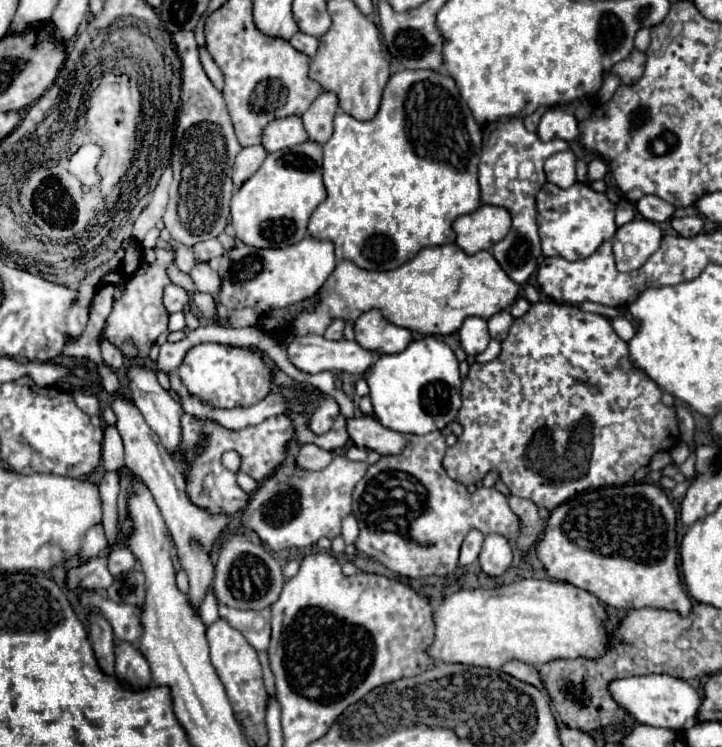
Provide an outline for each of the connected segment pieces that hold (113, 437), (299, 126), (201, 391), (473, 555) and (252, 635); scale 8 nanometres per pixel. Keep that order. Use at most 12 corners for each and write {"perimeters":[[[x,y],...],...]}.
{"perimeters":[[[105,426],[102,466],[123,466],[123,442],[115,426]],[[299,116],[273,120],[263,128],[267,152],[301,144],[307,132]],[[197,344],[179,366],[189,394],[247,408],[271,392],[249,350]],[[471,530],[461,546],[459,564],[473,564],[485,536]],[[219,604],[219,616],[257,650],[271,638],[271,606],[241,612]]]}

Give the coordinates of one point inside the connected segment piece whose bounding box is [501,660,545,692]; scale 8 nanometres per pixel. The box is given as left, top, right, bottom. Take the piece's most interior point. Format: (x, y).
(526, 673)

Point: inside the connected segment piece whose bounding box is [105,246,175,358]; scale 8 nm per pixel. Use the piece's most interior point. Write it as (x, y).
(137, 319)

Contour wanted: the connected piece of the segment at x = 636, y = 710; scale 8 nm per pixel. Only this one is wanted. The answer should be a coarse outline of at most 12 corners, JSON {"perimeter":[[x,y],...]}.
{"perimeter":[[669,674],[609,682],[639,724],[689,730],[697,690]]}

